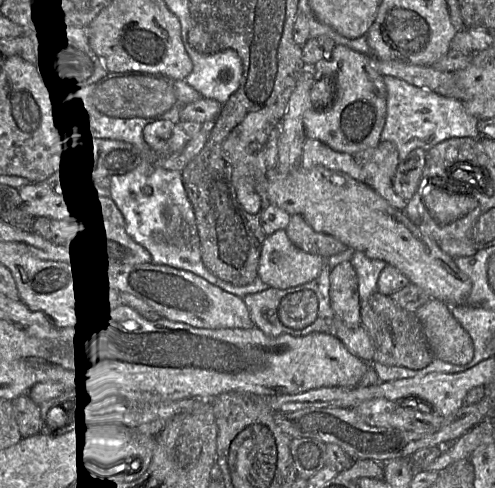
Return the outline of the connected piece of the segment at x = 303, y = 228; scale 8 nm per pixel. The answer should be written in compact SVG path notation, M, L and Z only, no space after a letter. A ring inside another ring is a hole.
M291 215L285 231L296 247L324 259L348 249L345 244L334 237L314 231L300 215Z

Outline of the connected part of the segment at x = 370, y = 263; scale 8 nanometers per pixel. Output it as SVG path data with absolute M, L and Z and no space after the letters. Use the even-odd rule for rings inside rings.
M354 252L350 260L358 278L358 292L361 303L377 291L381 271L388 265L379 259L370 259L362 252Z

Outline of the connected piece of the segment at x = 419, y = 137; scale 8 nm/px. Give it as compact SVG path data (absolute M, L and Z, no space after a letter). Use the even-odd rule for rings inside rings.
M383 76L383 80L387 91L387 102L386 119L381 139L395 145L400 162L404 161L414 149L420 148L428 151L436 144L449 138L479 138L478 118L468 114L459 100L411 85L393 76Z

